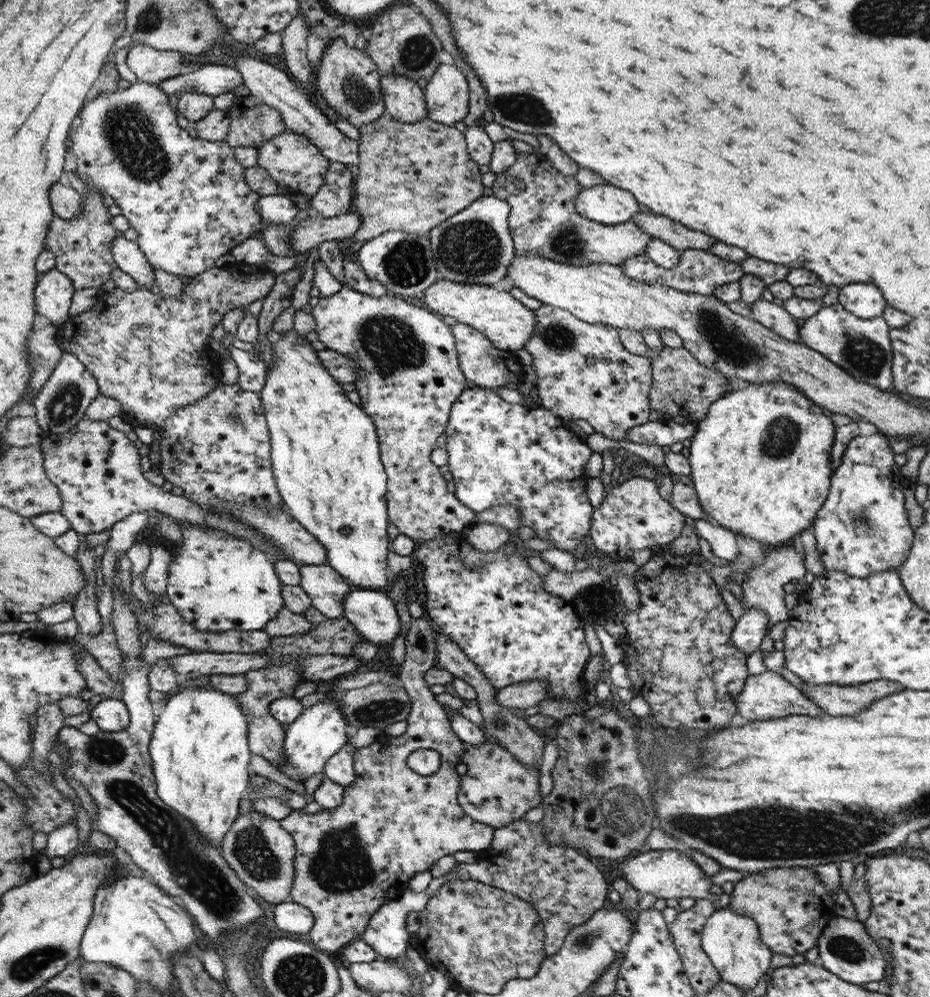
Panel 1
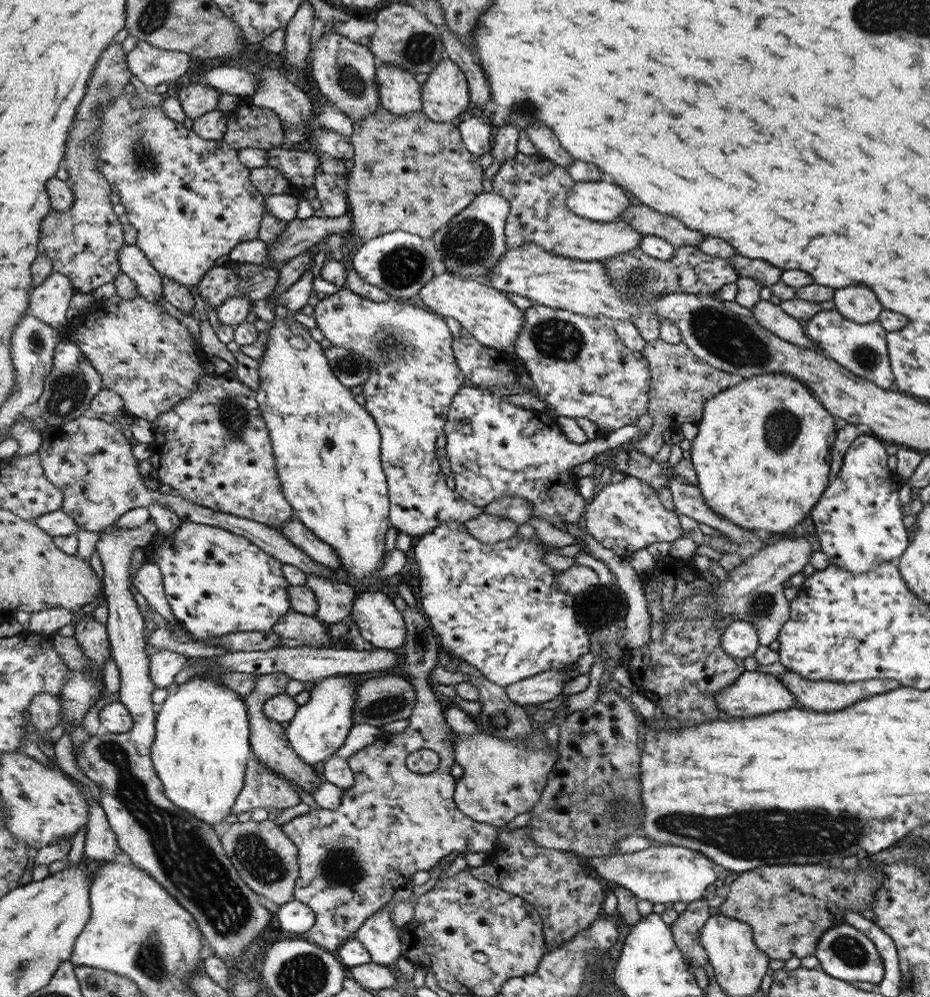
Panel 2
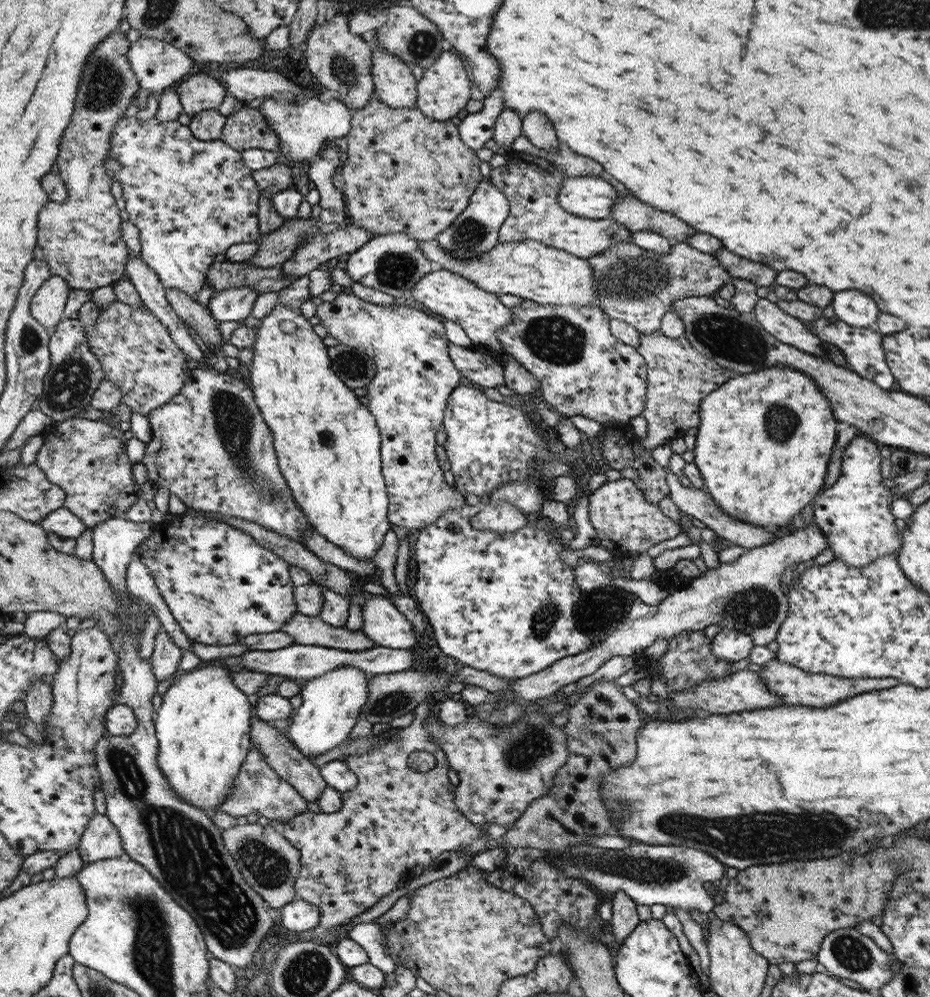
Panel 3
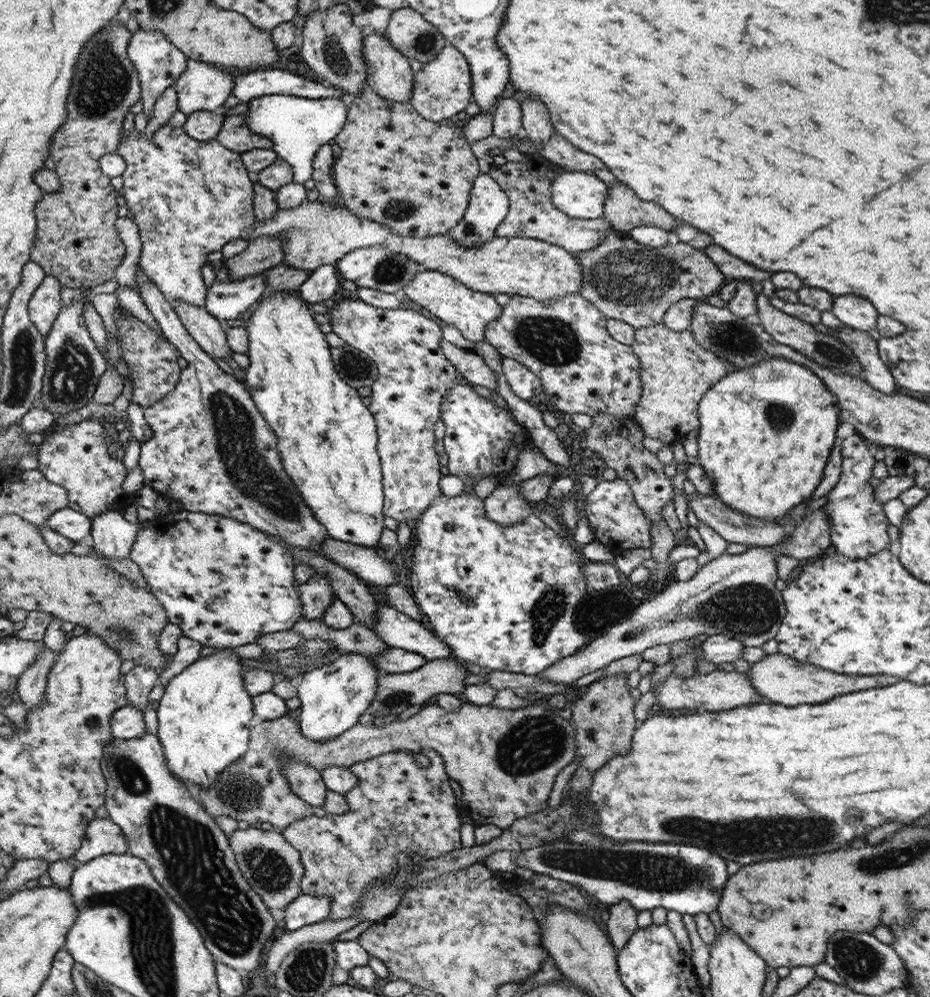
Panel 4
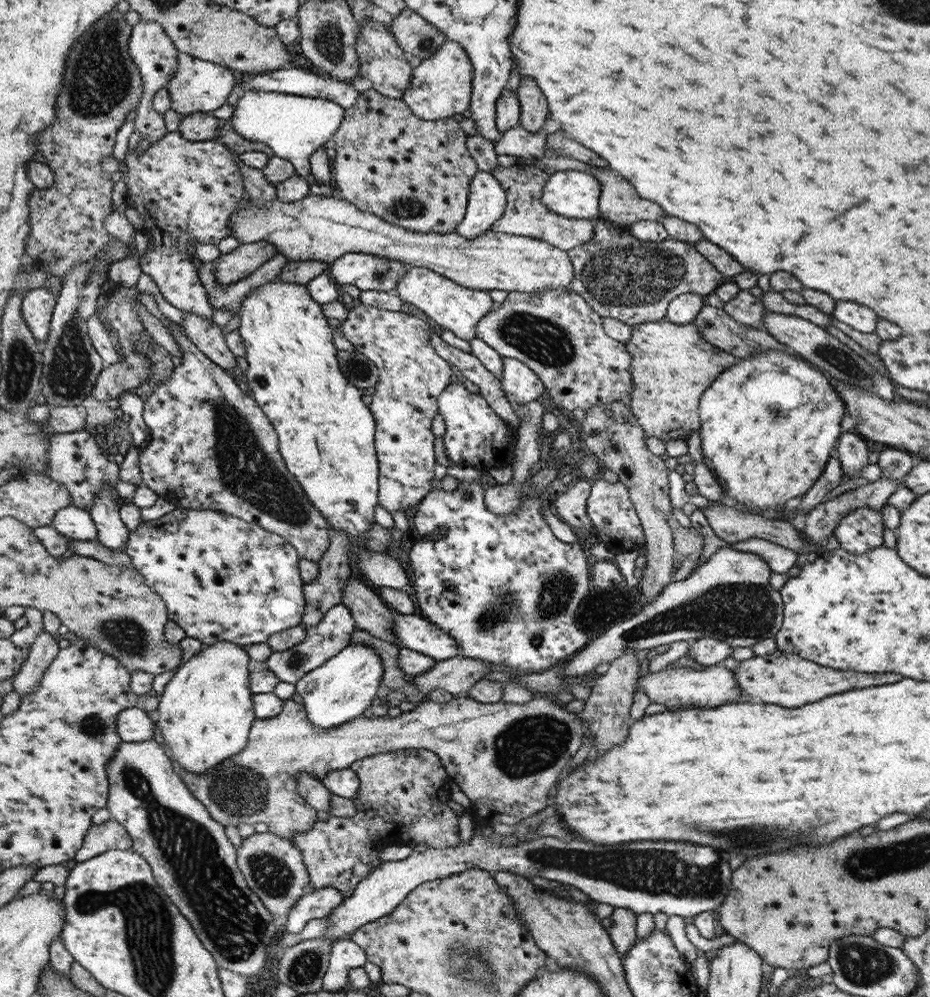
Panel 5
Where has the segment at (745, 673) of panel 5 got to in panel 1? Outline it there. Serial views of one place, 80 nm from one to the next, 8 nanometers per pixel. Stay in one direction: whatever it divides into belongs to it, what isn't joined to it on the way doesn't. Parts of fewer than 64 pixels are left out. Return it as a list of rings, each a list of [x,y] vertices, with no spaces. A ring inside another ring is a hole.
[[[873,680],[852,686],[838,686],[836,684],[807,683],[804,694],[818,703],[826,715],[830,716],[856,716],[860,708],[866,708],[868,704],[902,692],[905,688],[902,684],[887,680]]]

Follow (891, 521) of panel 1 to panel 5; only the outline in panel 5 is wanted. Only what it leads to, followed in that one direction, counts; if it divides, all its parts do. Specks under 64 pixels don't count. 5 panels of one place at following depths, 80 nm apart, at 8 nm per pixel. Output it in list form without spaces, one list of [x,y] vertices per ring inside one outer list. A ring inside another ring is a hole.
[[[857,433],[842,435],[836,445],[843,474],[848,480],[858,477],[858,473],[868,464],[866,439]],[[864,505],[845,514],[833,536],[842,549],[852,554],[865,554],[884,544],[884,521],[881,511]]]

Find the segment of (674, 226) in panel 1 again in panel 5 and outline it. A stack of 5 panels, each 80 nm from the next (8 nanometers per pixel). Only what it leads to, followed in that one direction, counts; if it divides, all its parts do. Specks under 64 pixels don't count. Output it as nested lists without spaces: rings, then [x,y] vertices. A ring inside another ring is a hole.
[[[592,167],[592,175],[600,182],[601,191],[600,218],[631,227],[641,220],[663,222],[667,212],[655,202],[638,196],[636,189],[609,167]]]

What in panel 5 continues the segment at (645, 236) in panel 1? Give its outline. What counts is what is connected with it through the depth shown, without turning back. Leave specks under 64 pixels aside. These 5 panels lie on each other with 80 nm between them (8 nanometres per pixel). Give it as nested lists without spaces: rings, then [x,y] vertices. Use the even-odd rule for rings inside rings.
[[[516,164],[511,167],[498,165],[491,170],[500,186],[506,192],[506,208],[504,214],[498,222],[490,226],[490,230],[514,236],[534,237],[538,240],[546,241],[557,245],[558,248],[567,252],[578,246],[583,246],[591,242],[595,234],[596,225],[591,219],[576,219],[562,216],[544,204],[543,190],[545,190],[547,180],[553,176],[550,168],[542,168],[542,164]]]

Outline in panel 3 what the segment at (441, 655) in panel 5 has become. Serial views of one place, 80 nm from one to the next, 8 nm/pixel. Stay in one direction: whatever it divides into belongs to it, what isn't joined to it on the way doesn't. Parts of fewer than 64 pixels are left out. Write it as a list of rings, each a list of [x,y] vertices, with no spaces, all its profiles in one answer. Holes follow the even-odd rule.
[[[373,595],[361,607],[363,630],[378,647],[416,651],[422,637],[388,596]]]

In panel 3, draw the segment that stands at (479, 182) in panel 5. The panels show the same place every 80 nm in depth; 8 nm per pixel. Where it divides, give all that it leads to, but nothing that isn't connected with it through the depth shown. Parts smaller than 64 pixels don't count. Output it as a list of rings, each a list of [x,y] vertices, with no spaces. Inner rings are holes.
[[[490,179],[481,180],[481,184],[474,192],[469,206],[445,231],[437,236],[438,244],[445,248],[454,258],[481,258],[489,250],[498,246],[498,232],[508,216],[510,205],[504,193],[494,186]]]

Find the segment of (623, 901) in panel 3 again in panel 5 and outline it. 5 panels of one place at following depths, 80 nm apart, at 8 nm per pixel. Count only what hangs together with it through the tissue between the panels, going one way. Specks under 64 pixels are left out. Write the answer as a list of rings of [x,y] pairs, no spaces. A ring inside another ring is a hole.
[[[616,907],[609,917],[611,926],[608,928],[613,944],[624,958],[625,954],[632,950],[637,940],[637,917],[632,910]]]

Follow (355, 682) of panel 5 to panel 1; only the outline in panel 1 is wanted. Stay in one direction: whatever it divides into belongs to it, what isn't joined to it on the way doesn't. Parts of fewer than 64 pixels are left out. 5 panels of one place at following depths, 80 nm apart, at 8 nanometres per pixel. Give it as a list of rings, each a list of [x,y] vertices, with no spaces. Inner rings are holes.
[[[336,690],[327,692],[334,692],[337,695],[334,698],[328,697],[308,708],[304,707],[299,717],[289,724],[289,729],[285,733],[284,747],[287,763],[280,769],[290,780],[300,784],[303,784],[310,776],[324,772],[328,760],[348,742],[350,728],[337,707],[337,700],[341,692]]]

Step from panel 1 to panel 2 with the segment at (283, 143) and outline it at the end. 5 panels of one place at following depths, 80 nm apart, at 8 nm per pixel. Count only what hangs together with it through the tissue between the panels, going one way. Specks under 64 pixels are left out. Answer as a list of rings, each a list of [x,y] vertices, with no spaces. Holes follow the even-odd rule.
[[[285,143],[275,147],[267,151],[267,166],[277,168],[291,185],[303,186],[306,190],[312,191],[315,186],[316,169],[320,166],[323,157],[316,151],[294,150],[291,145]]]

